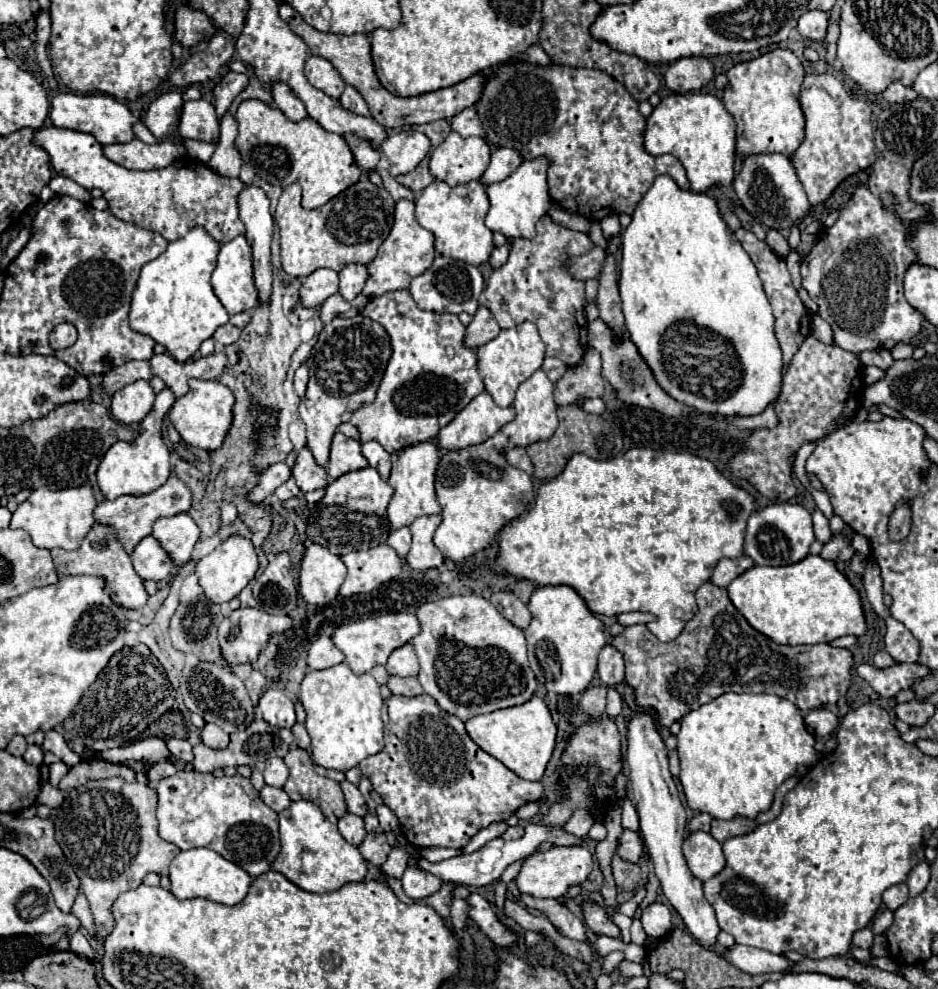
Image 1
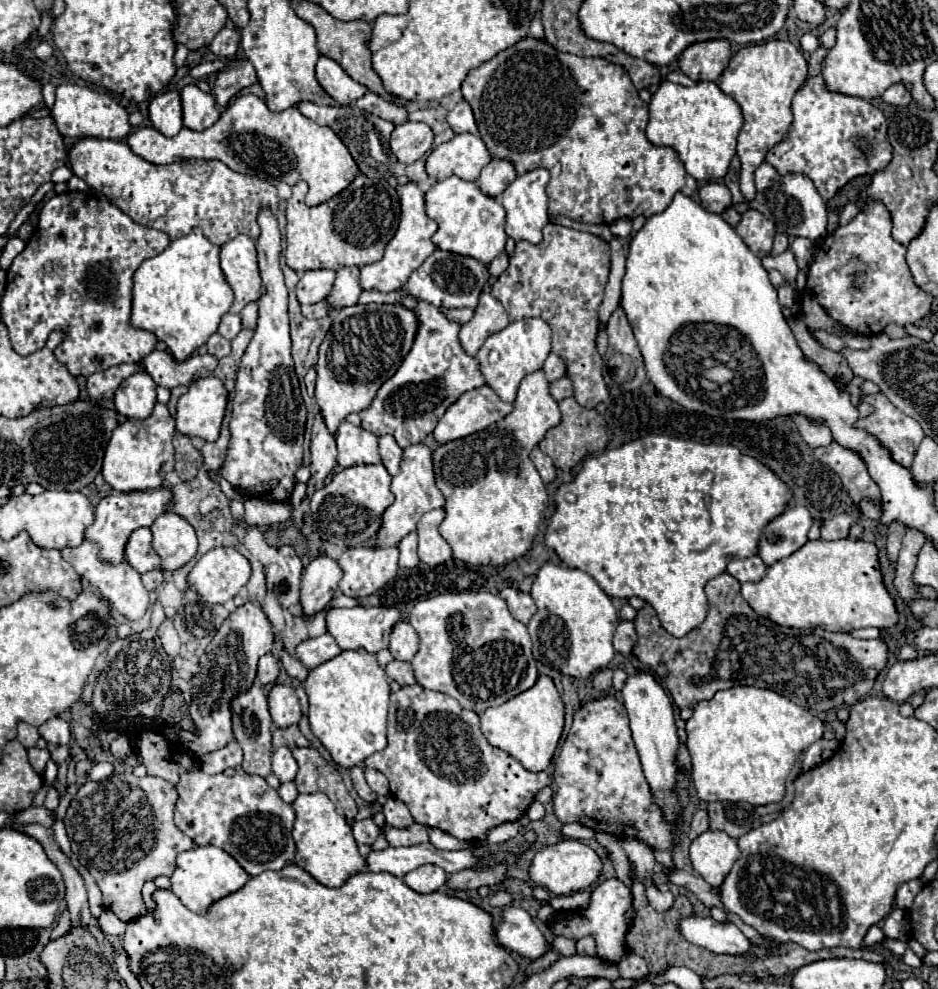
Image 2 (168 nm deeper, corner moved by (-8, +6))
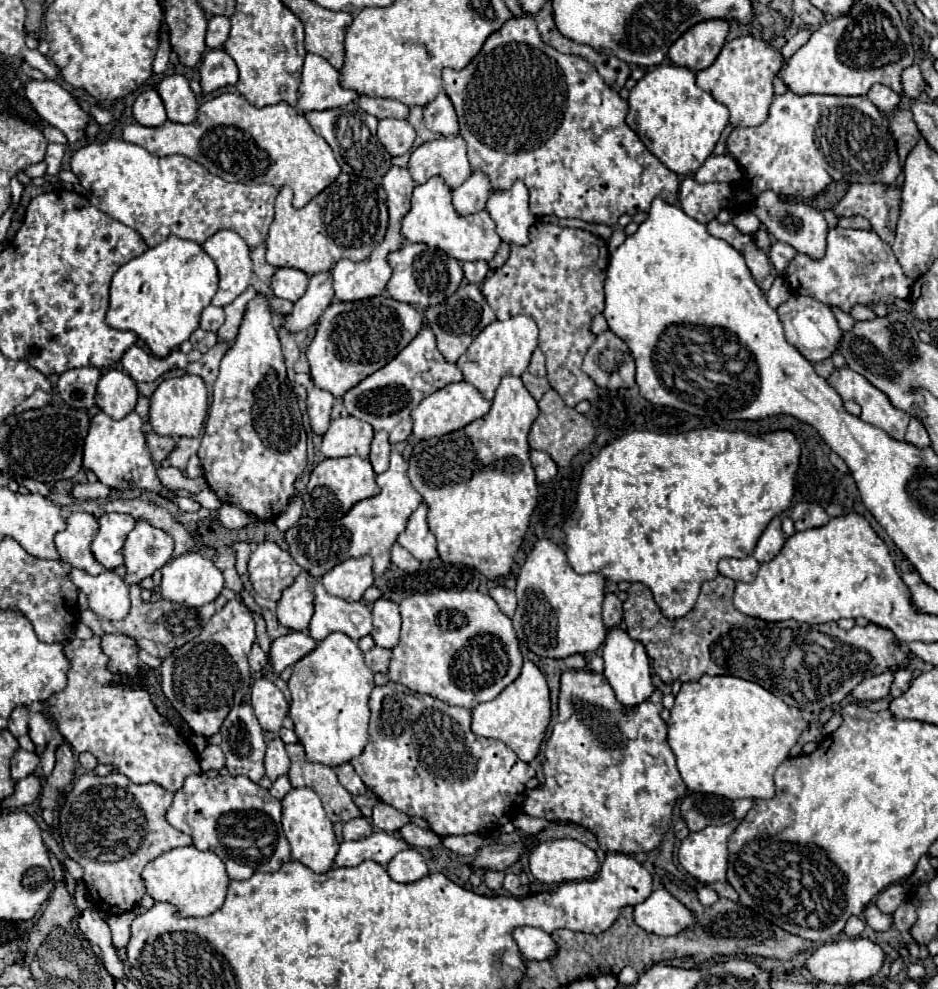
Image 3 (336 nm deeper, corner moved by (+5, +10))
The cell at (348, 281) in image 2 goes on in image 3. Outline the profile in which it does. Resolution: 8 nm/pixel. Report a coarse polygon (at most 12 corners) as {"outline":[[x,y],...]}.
{"outline":[[329,272],[311,276],[285,316],[291,334],[307,330],[333,302]]}

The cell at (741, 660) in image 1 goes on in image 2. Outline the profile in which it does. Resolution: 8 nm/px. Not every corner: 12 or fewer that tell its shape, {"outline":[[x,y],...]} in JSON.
{"outline":[[726,572],[684,638],[648,604],[634,656],[680,710],[734,686],[812,712],[870,692],[888,652],[778,626]]}

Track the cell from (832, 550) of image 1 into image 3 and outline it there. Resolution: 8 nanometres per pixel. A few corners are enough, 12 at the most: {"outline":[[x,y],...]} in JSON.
{"outline":[[813,502],[791,510],[795,530],[825,526],[829,514]]}

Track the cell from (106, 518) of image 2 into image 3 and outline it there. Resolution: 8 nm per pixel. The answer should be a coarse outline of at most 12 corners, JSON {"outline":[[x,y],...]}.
{"outline":[[73,512],[53,540],[61,564],[101,574],[89,544],[97,532],[95,516]]}

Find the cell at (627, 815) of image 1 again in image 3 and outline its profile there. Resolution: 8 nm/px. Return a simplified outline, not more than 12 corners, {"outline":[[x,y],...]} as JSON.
{"outline":[[726,881],[715,882],[711,886],[719,897],[737,903],[737,892]]}

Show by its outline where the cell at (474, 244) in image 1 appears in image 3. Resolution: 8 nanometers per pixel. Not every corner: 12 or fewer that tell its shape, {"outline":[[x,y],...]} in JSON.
{"outline":[[439,176],[415,186],[409,242],[489,262],[501,238],[485,210],[459,216]]}

